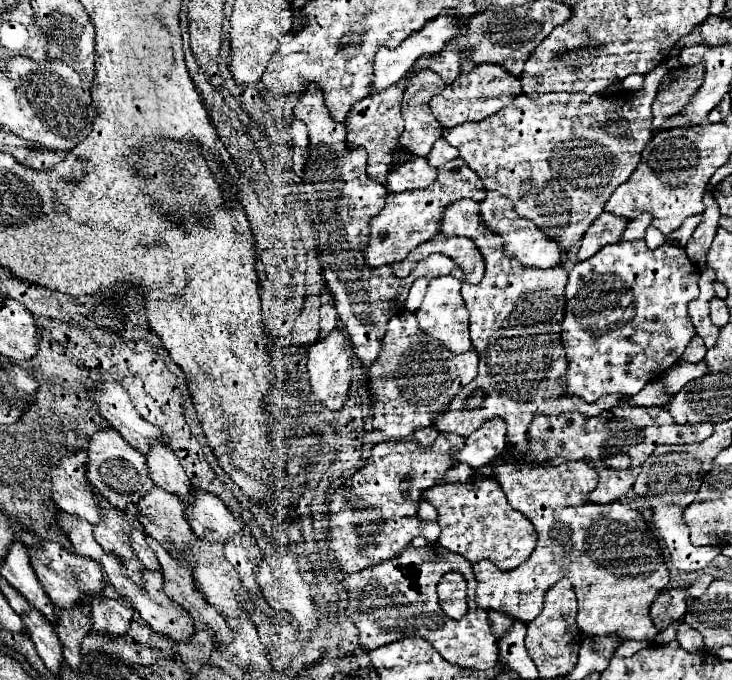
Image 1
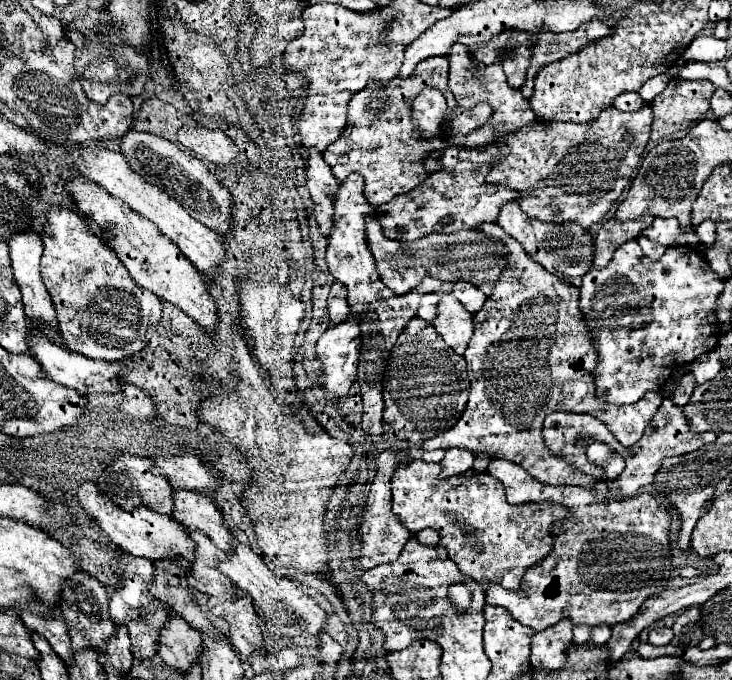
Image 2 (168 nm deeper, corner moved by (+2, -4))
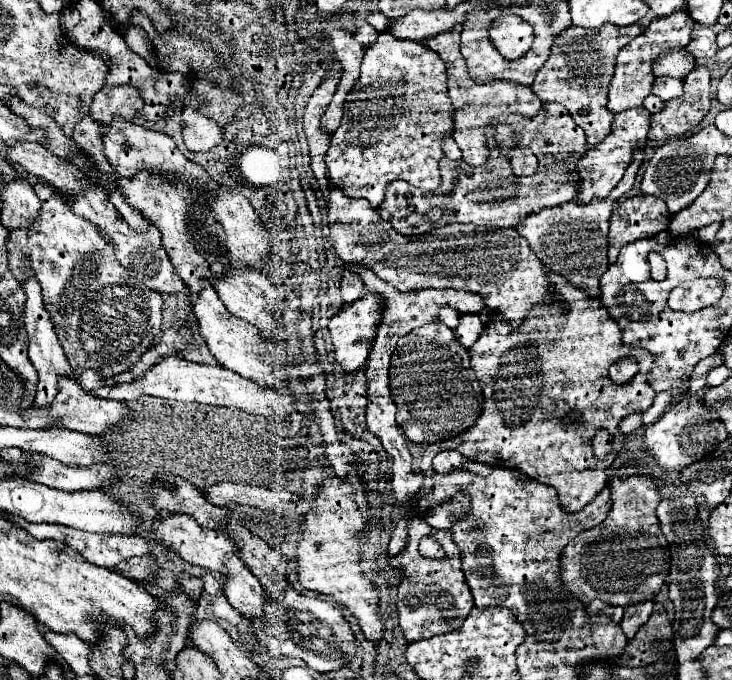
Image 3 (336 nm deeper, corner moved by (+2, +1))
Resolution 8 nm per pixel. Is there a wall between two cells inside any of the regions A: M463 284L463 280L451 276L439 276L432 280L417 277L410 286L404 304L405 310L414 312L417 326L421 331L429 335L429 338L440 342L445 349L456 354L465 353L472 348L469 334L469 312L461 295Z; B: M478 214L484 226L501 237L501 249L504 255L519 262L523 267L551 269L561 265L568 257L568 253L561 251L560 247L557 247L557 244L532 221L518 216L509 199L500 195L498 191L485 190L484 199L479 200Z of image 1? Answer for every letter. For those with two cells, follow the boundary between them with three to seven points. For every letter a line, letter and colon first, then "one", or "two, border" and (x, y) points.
A: two, border (429, 280), (422, 300), (414, 312)
B: one

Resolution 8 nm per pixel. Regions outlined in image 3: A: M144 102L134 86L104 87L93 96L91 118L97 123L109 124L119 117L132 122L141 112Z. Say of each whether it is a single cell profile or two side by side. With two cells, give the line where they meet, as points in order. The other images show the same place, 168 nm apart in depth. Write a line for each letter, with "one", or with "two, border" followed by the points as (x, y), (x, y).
A: one

